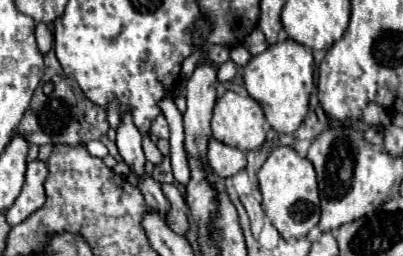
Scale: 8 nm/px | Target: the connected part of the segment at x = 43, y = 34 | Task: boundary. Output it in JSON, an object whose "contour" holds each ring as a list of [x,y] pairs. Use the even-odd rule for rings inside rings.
{"contour":[[[44,23],[36,25],[36,39],[38,39],[38,49],[42,53],[48,53],[52,49],[52,31],[48,29],[48,25]]]}

